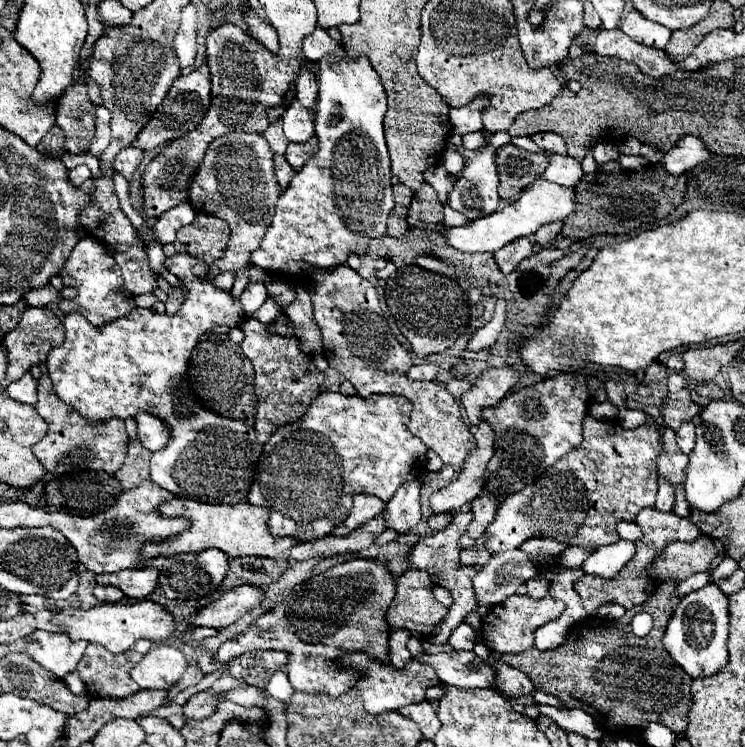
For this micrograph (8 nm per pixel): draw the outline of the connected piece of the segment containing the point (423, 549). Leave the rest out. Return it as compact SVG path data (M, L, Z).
M465 512L465 514L453 514L453 522L451 526L447 526L445 530L441 532L435 532L431 536L425 536L421 538L413 550L411 550L411 562L415 564L415 568L419 570L427 570L427 574L431 576L433 584L439 584L439 586L445 586L451 596L453 596L453 606L449 608L449 614L433 628L431 636L429 636L429 642L433 644L447 644L449 640L449 634L451 630L455 630L463 618L469 614L469 612L475 612L477 610L477 600L475 600L475 592L473 592L473 578L479 570L479 566L461 566L459 564L459 552L461 552L461 546L459 546L459 538L465 534L465 524L469 524L473 518L471 512Z

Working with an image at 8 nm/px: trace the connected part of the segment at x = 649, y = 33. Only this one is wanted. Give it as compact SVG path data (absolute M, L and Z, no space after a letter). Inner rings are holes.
M631 10L623 22L621 22L621 30L633 38L635 42L639 44L645 44L645 46L653 46L653 48L665 48L669 38L671 38L671 30L665 28L663 24L657 24L657 22L651 22L651 20L645 20L639 12Z

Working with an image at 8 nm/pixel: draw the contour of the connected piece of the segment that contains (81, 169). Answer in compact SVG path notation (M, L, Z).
M77 166L77 168L73 168L73 170L69 172L69 180L71 180L75 186L83 184L87 178L91 178L91 170L89 170L87 166Z

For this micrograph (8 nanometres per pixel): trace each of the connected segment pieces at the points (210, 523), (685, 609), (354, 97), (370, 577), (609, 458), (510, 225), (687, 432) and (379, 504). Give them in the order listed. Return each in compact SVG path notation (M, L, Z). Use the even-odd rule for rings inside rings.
M177 498L159 508L163 516L187 516L191 520L191 528L171 540L163 540L157 544L147 544L143 548L145 558L149 556L169 556L183 552L203 552L209 548L223 550L229 558L239 556L265 556L265 558L287 558L289 550L299 542L291 536L271 536L267 532L267 508L253 506L247 502L223 506L223 504L205 504L191 498Z
M707 584L705 588L683 596L675 614L669 620L667 632L663 636L665 650L673 660L693 678L711 676L725 668L729 660L727 652L727 624L729 624L729 598L721 592L717 584Z
M325 56L325 60L321 60L319 64L319 98L317 98L317 116L315 116L315 134L319 136L319 152L315 154L313 160L309 160L291 180L291 184L281 192L279 200L277 200L277 208L275 208L275 216L273 216L273 222L263 238L263 244L259 250L251 255L251 263L259 266L269 273L281 273L285 277L289 277L298 282L307 283L307 280L311 278L311 270L315 268L333 268L333 266L339 266L339 264L345 264L349 254L355 252L355 254L363 254L367 250L367 244L375 238L383 238L387 232L387 218L389 214L393 212L395 208L395 200L393 200L393 188L391 188L391 170L389 170L389 152L387 152L387 146L385 146L385 136L383 136L383 118L385 118L385 110L387 110L387 96L385 96L385 88L383 84L379 82L379 74L375 72L375 68L371 66L371 62L367 60L367 56L359 56L359 58L351 58L351 56L345 56L345 58L337 58L337 56ZM291 234L289 238L289 244L283 244L285 238Z
M349 560L345 564L339 564L335 568L325 570L323 574L313 576L311 580L299 584L293 594L283 600L281 604L277 604L271 612L259 616L247 632L239 634L237 638L225 642L219 652L217 652L217 660L219 662L229 662L235 656L241 656L245 652L255 652L255 650L285 650L289 652L289 662L287 662L287 676L291 686L297 692L319 692L319 694L327 694L327 696L343 696L343 692L351 690L355 686L355 674L345 672L345 670L337 670L333 666L333 662L345 654L345 652L355 652L361 650L365 654L369 654L371 658L379 660L379 662L389 662L389 624L385 620L387 610L391 606L395 598L395 578L387 572L387 568L377 562L377 560Z
M591 416L583 420L583 442L579 448L575 448L571 454L561 458L557 464L553 464L537 482L529 484L527 488L515 492L503 504L499 506L499 512L495 514L495 520L485 530L485 548L491 552L505 552L519 548L525 540L531 540L535 536L547 536L553 540L563 542L565 546L585 546L585 548L601 548L619 542L617 524L619 522L635 522L635 516L643 508L655 506L657 496L657 456L661 452L663 436L657 428L657 422L651 420L649 424L643 424L633 430L623 430L617 420L601 422Z
M541 176L539 180L535 180L535 184L531 184L521 194L519 200L511 202L503 210L493 212L489 216L483 216L479 220L473 220L467 226L451 228L443 234L447 238L447 244L455 246L457 250L463 250L463 252L497 252L499 248L513 242L515 238L535 234L543 224L563 222L575 210L575 206L577 206L575 188L563 188L561 184L551 184L549 180L543 180L543 176Z
M693 422L681 424L681 428L677 430L677 444L685 454L689 454L693 450L693 446L695 446L695 424Z
M359 494L359 496L355 496L355 502L353 502L349 516L341 524L337 524L331 534L333 536L347 536L351 530L363 526L365 522L369 522L371 518L381 514L383 508L385 508L383 500L379 500L371 494Z

